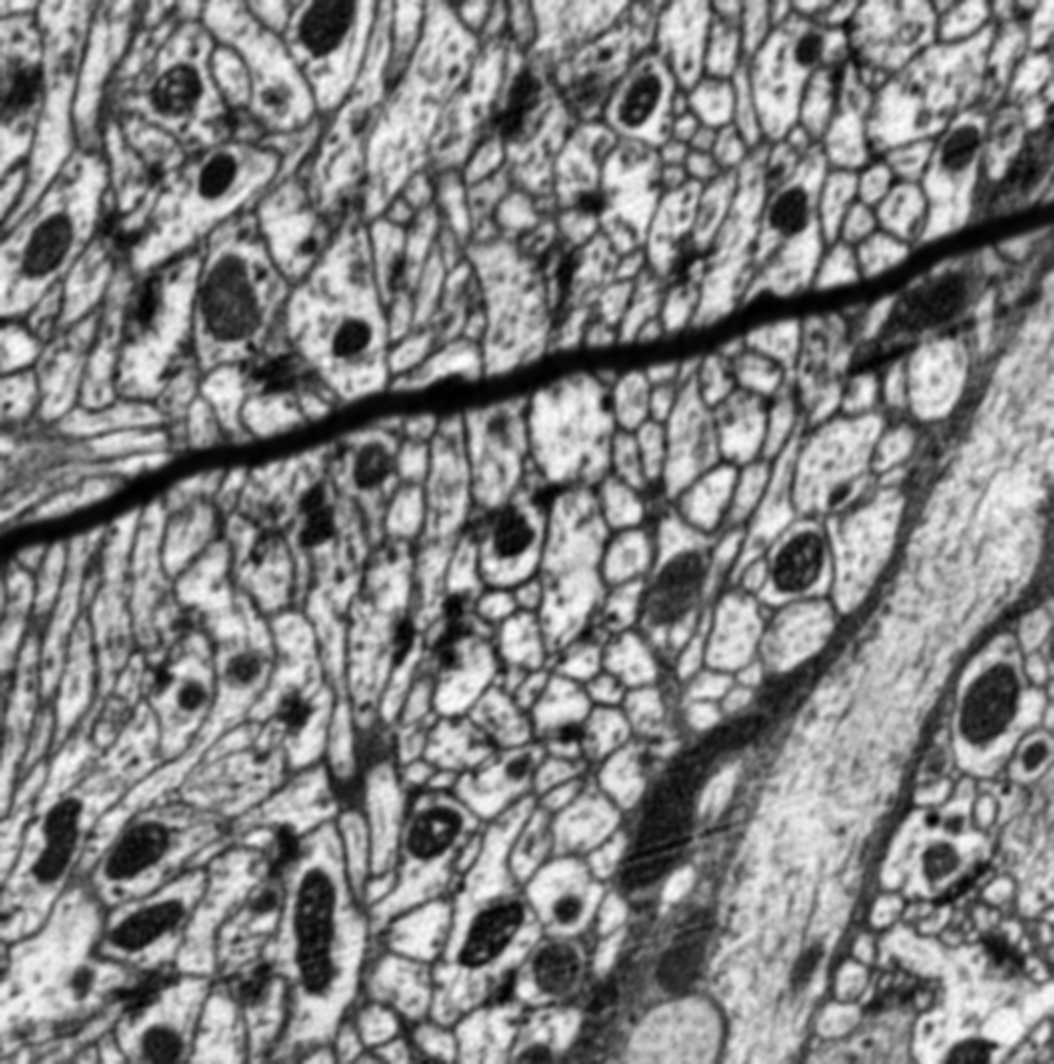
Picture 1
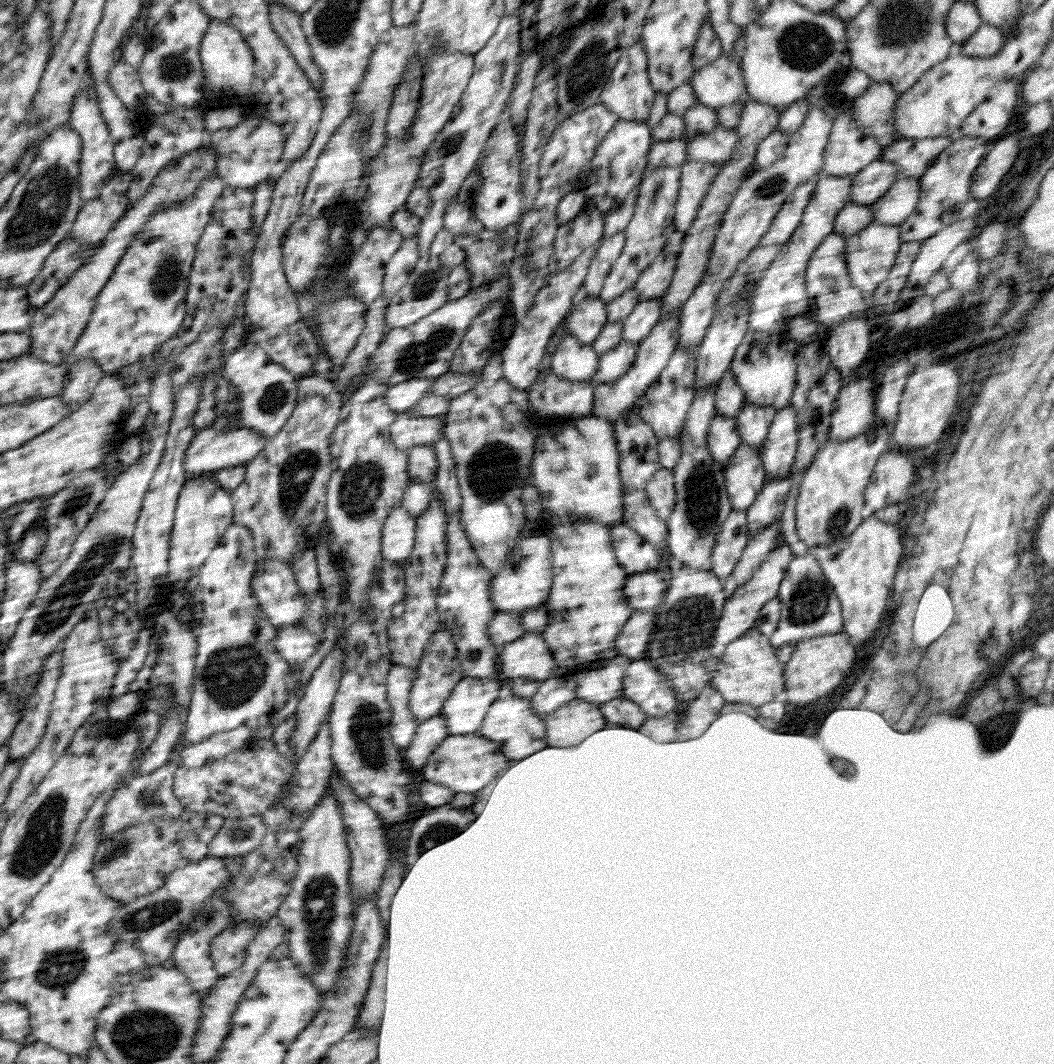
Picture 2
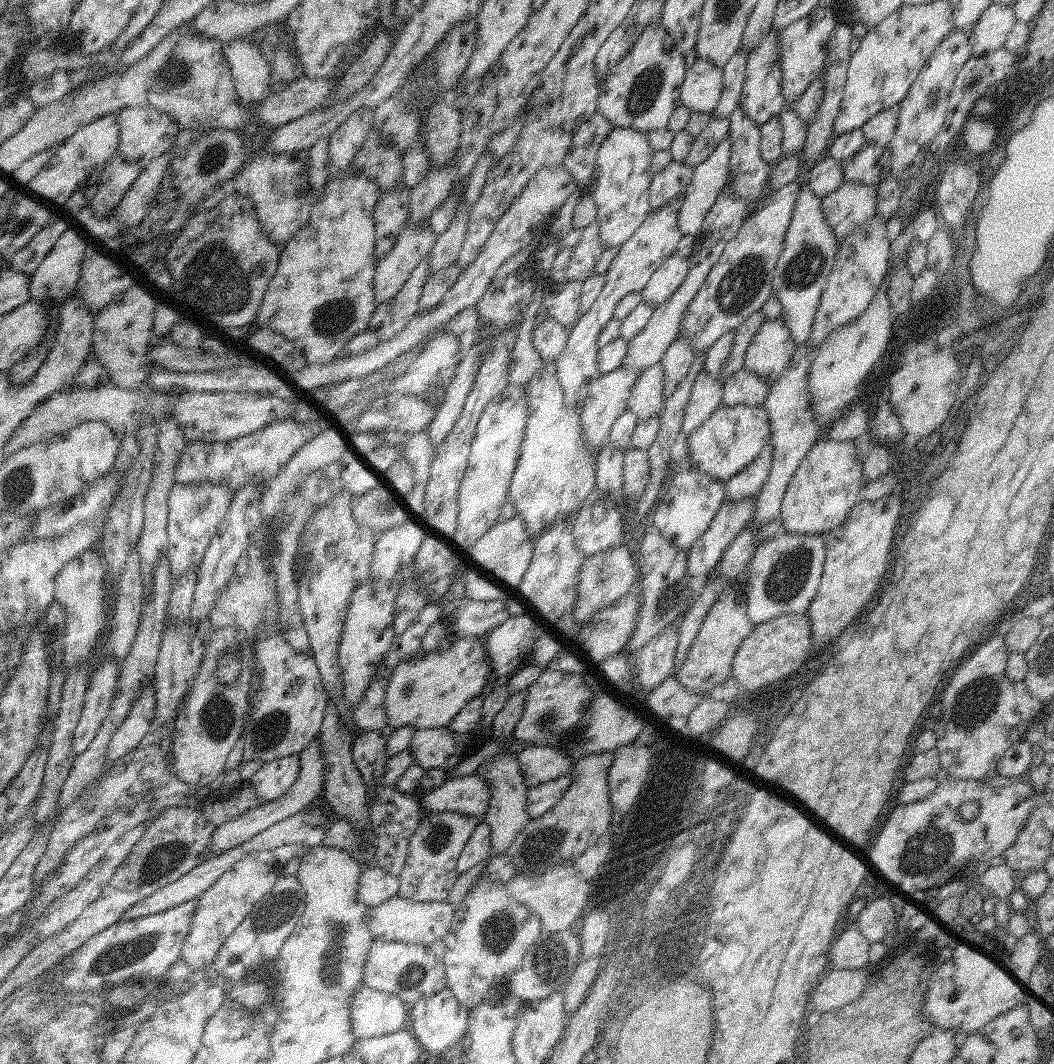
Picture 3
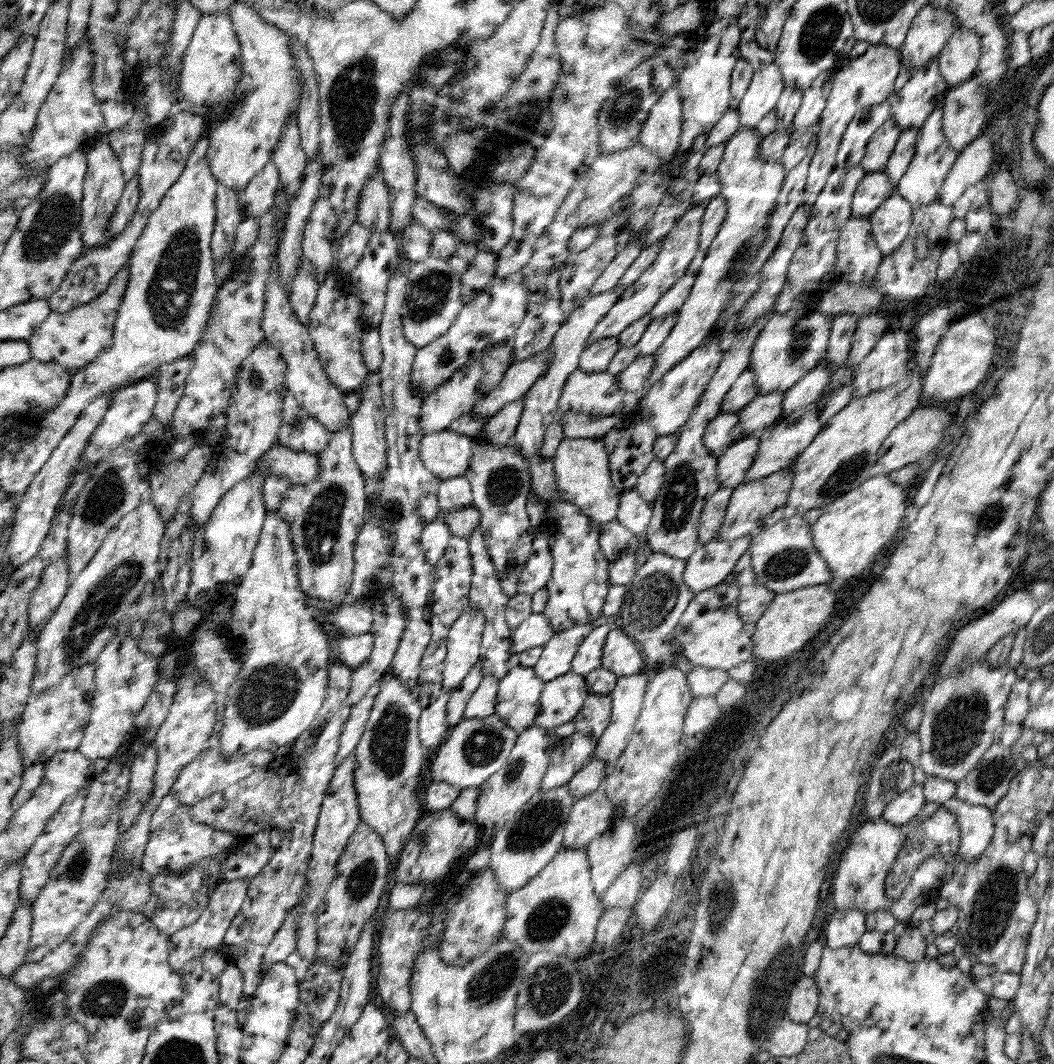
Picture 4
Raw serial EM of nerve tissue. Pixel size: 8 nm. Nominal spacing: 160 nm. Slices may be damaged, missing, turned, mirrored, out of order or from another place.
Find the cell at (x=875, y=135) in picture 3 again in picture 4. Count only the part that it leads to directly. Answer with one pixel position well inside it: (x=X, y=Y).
(x=913, y=104)

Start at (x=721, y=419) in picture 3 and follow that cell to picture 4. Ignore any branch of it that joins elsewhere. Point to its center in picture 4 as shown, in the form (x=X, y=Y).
(x=735, y=463)

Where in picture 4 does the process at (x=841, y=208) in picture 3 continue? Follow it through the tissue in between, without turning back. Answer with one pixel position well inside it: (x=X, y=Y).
(x=892, y=221)

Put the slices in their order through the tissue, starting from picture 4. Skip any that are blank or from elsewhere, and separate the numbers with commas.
4, 2, 1, 3

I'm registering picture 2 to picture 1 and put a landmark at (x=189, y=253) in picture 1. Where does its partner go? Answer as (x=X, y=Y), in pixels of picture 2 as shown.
(x=184, y=220)

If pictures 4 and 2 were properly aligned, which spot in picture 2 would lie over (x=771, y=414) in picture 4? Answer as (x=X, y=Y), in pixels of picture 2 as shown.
(x=767, y=433)

